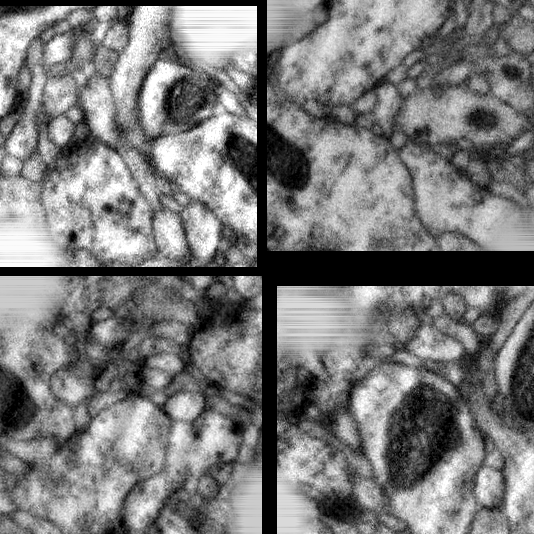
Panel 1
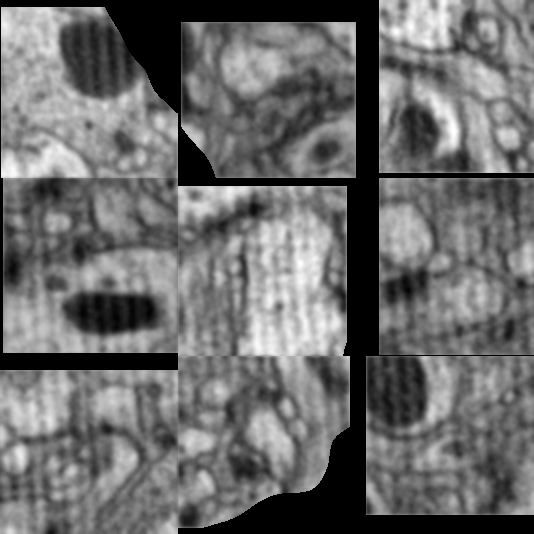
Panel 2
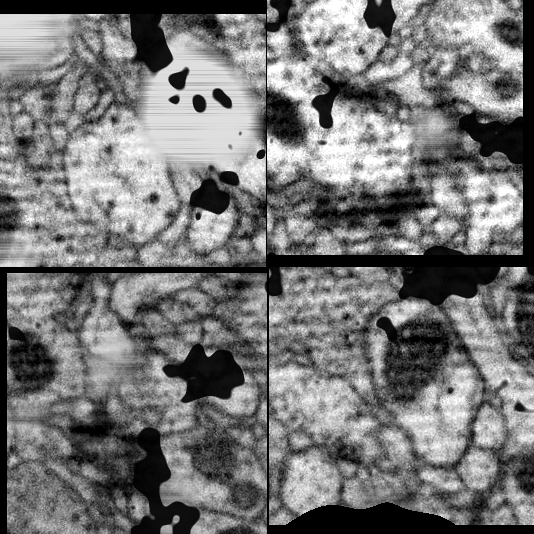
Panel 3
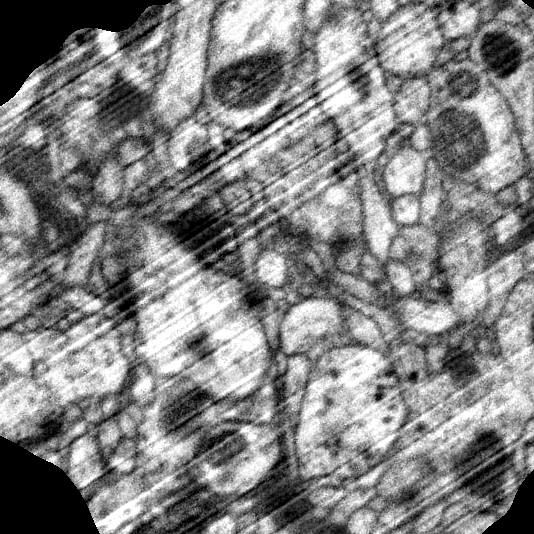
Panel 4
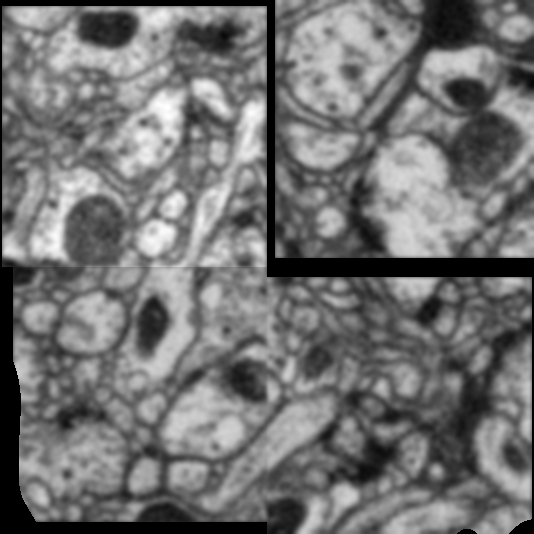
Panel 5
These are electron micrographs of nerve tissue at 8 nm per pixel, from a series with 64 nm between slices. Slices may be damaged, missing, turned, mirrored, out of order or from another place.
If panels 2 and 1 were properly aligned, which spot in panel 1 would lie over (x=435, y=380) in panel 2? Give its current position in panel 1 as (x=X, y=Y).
(x=384, y=401)

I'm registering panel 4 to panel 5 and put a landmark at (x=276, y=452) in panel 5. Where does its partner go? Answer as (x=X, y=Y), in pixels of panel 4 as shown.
(x=179, y=66)

